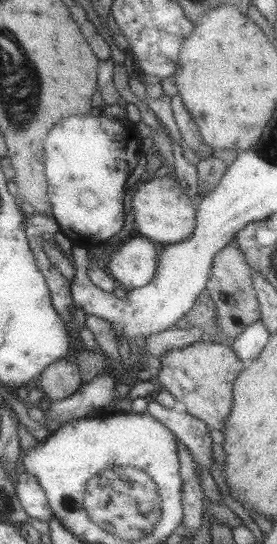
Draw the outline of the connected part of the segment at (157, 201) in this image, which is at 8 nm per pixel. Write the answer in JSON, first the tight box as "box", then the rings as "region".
{"box":[132,177,199,244],"region":[[[164,177],[153,178],[142,183],[132,197],[135,212],[135,223],[142,236],[160,244],[178,243],[190,237],[196,227],[199,197],[188,197],[178,181]]]}

